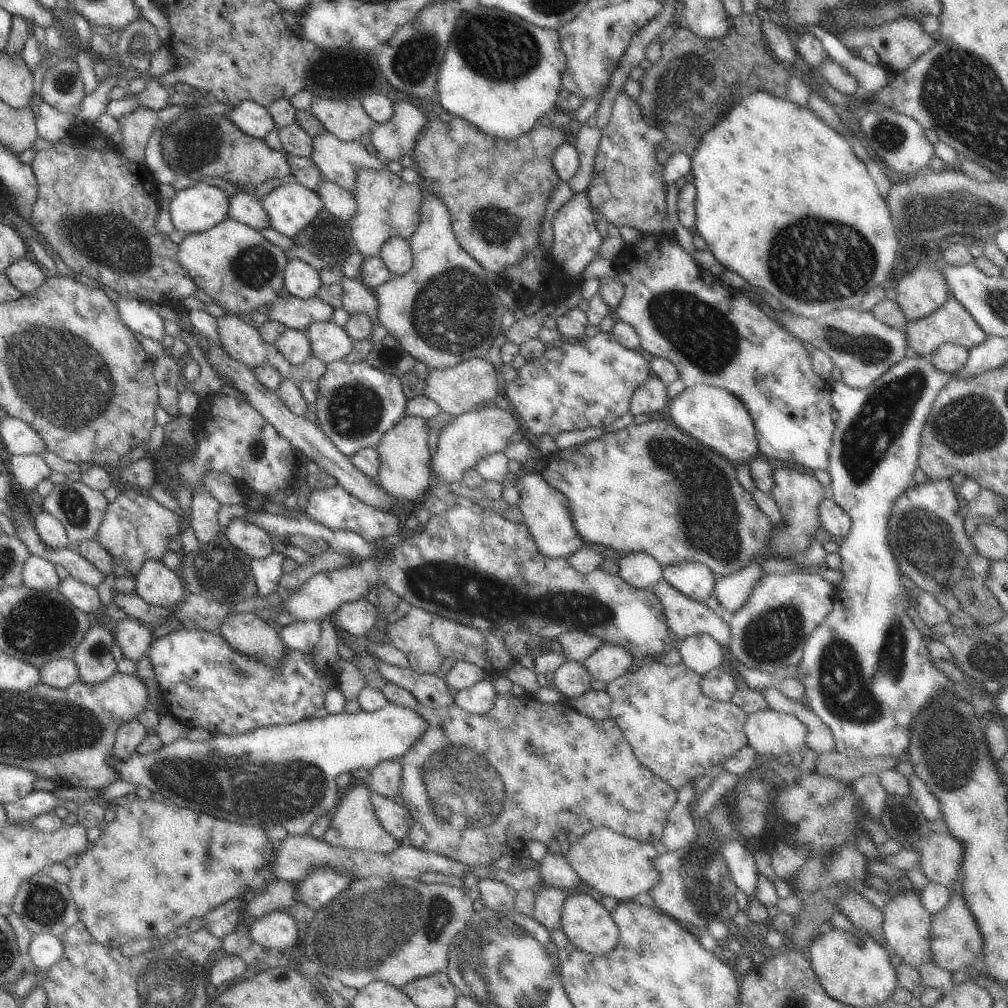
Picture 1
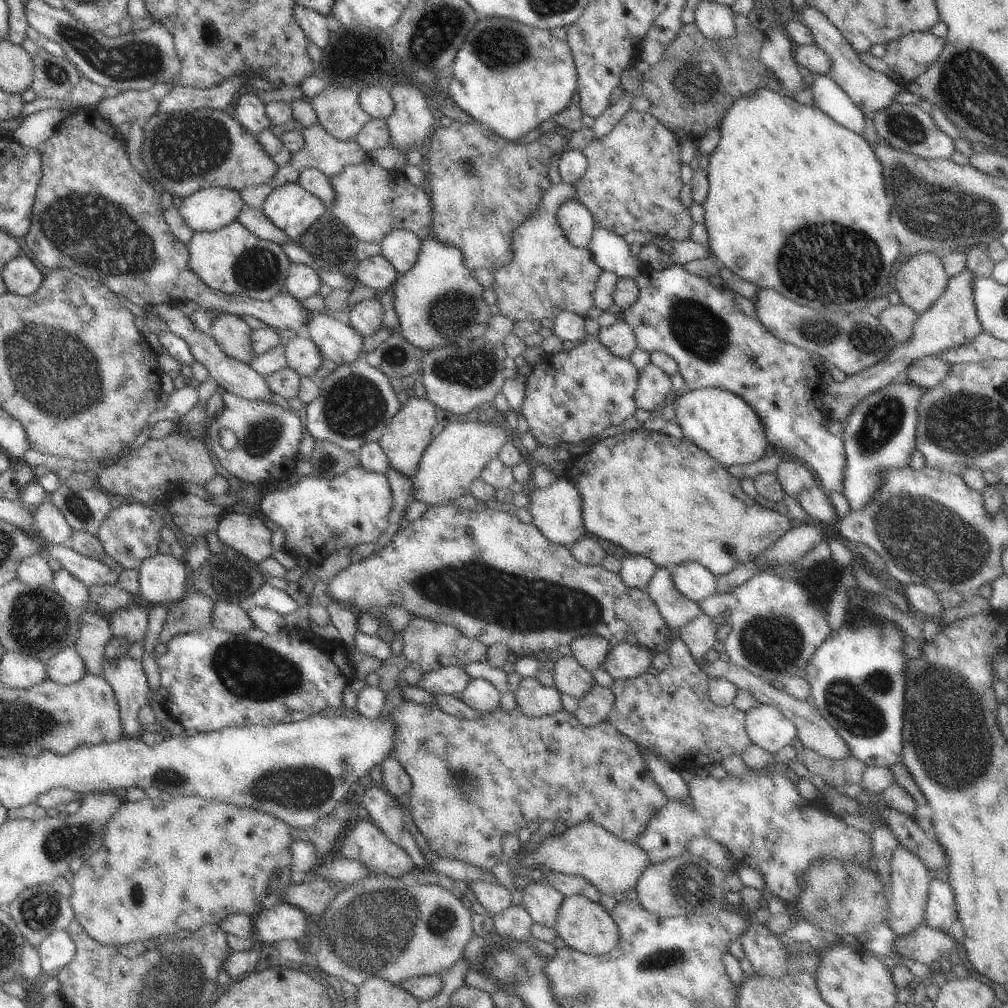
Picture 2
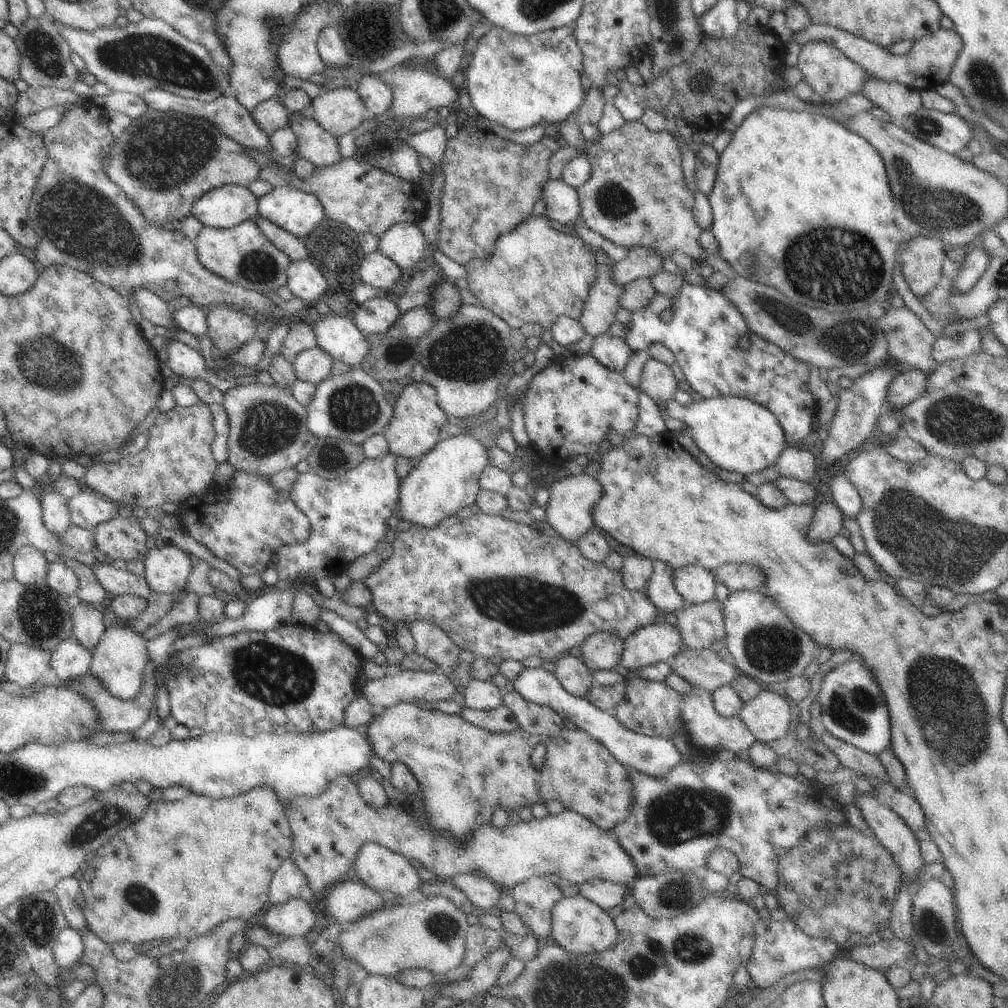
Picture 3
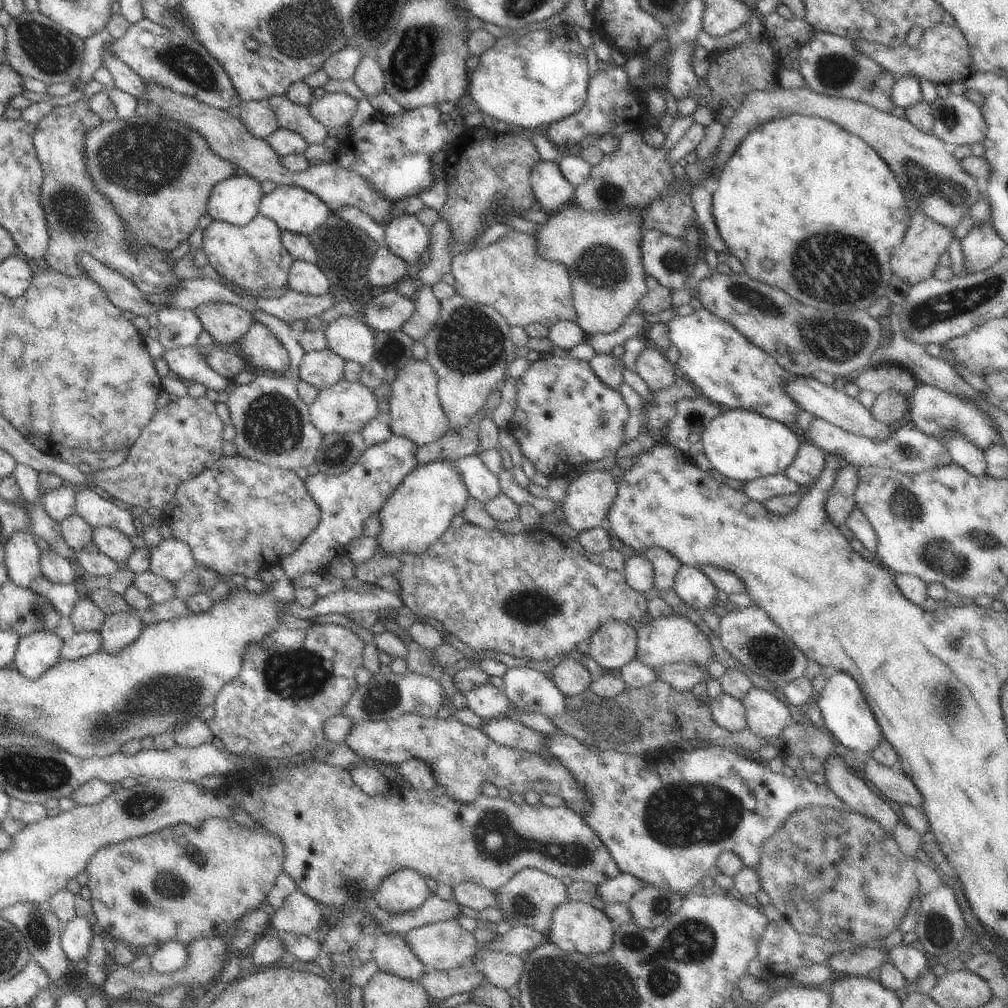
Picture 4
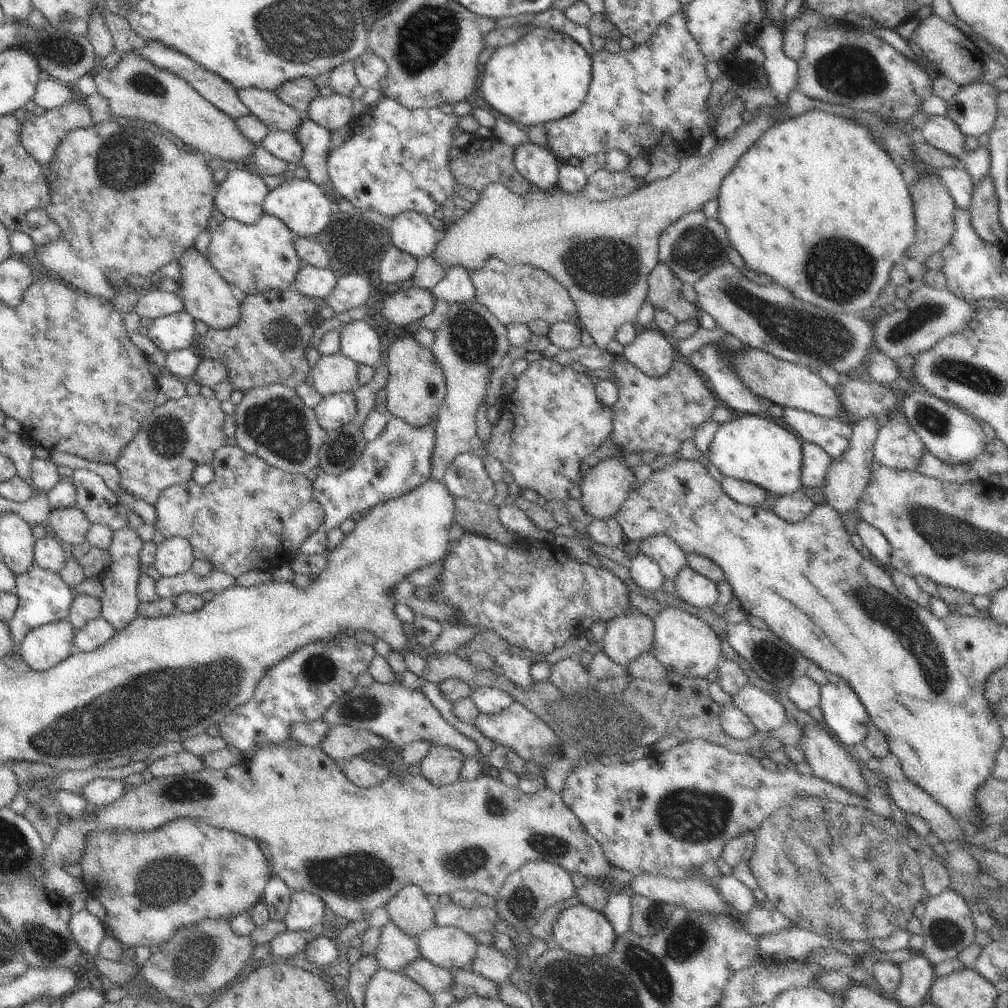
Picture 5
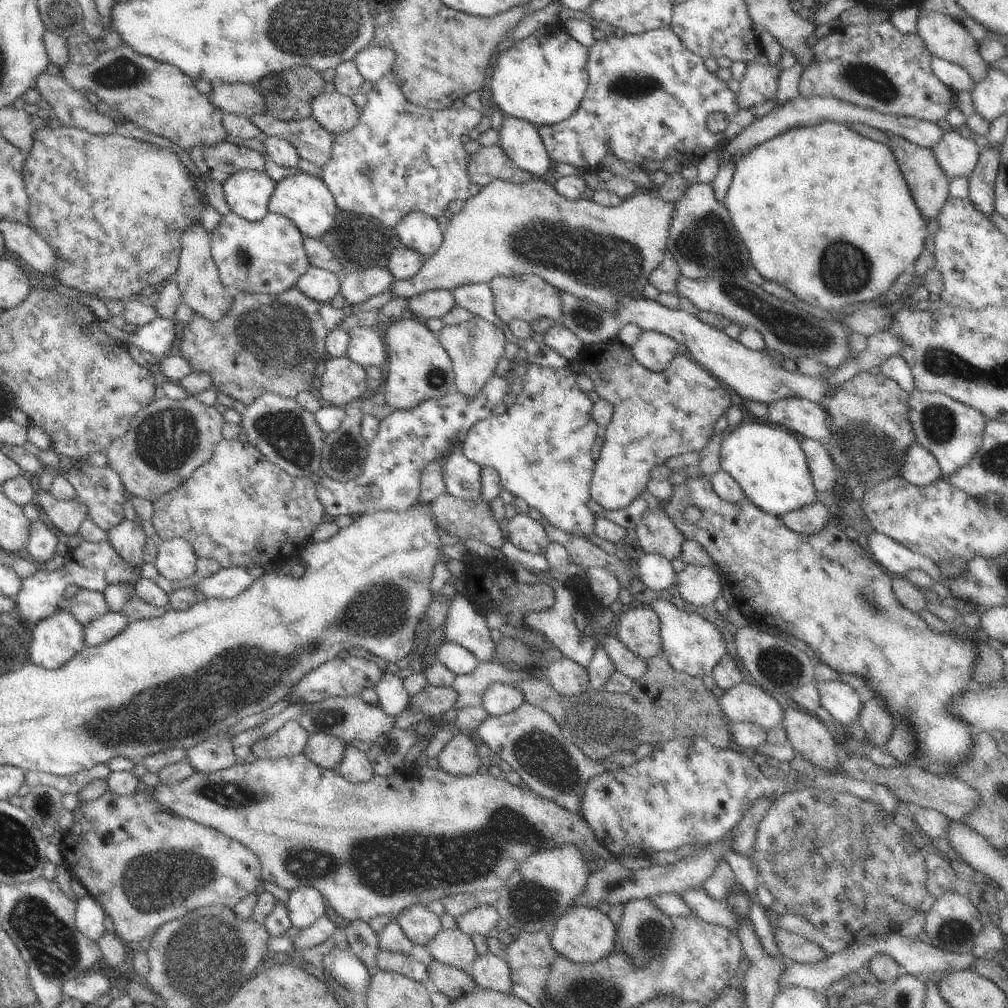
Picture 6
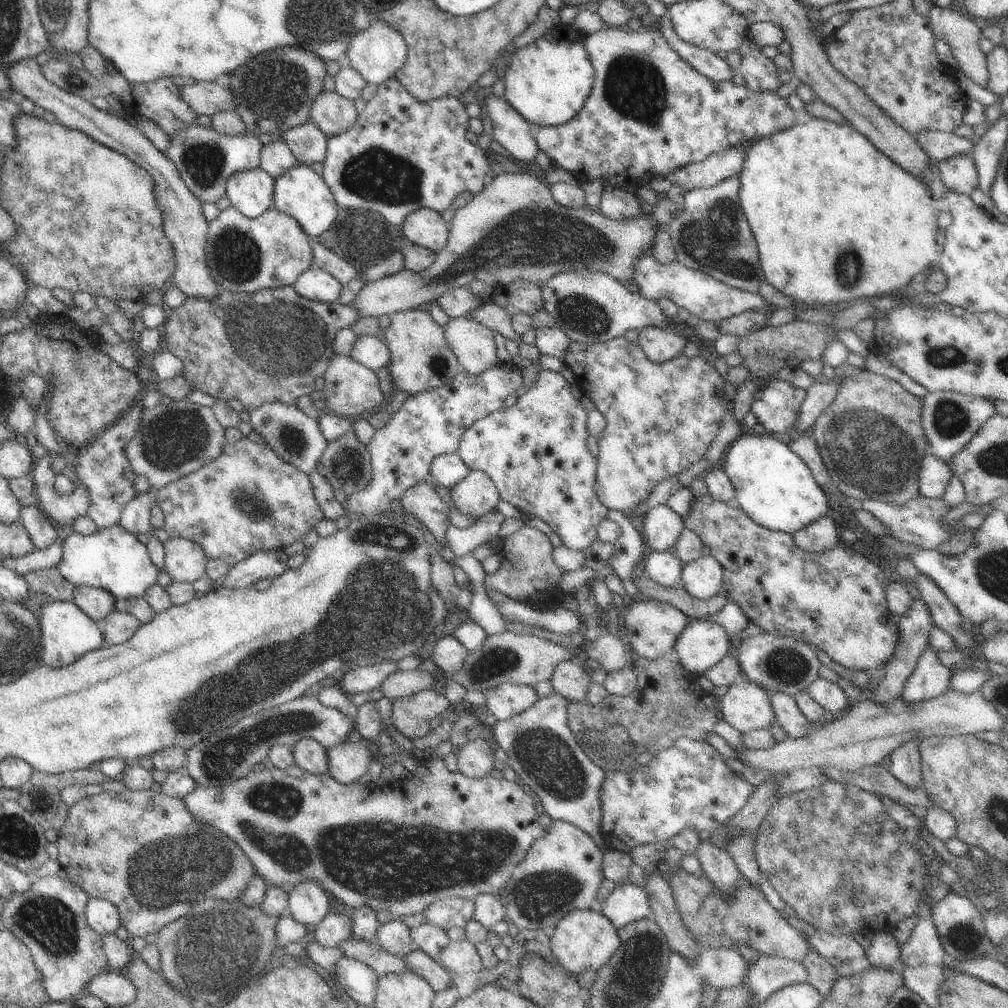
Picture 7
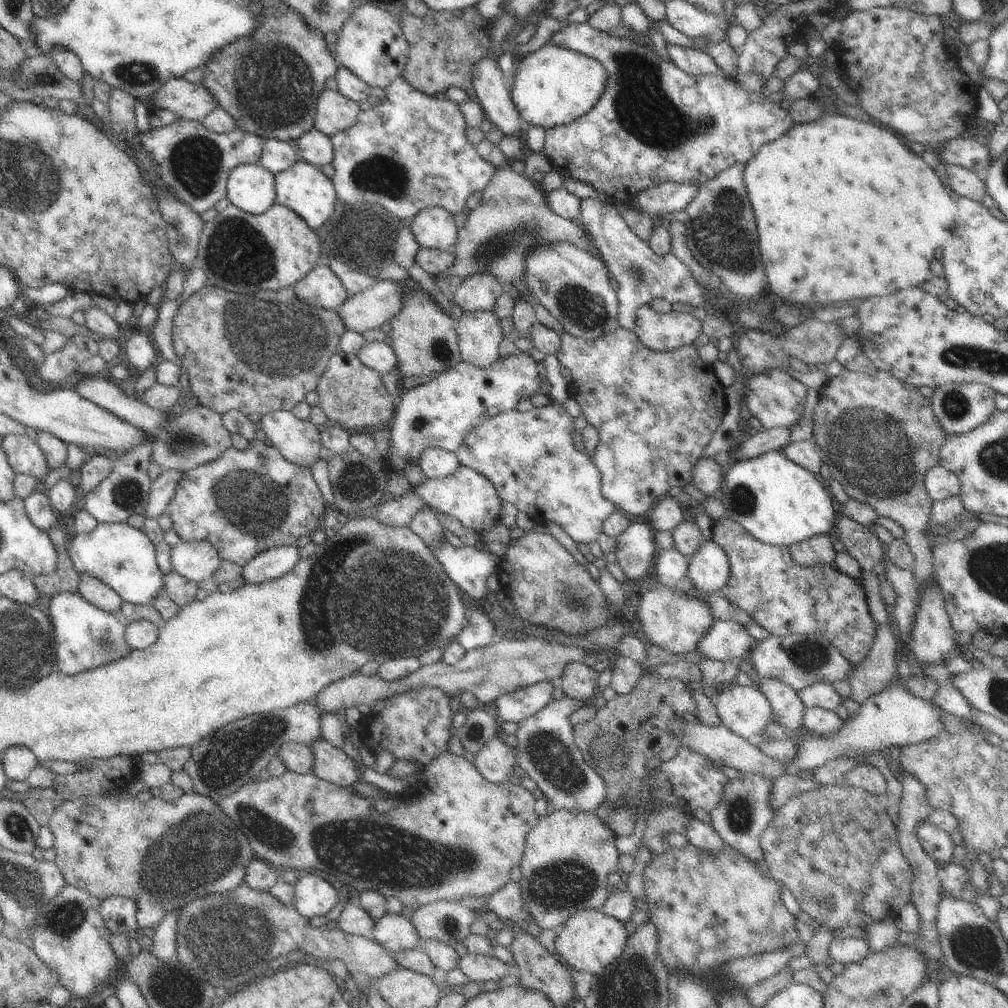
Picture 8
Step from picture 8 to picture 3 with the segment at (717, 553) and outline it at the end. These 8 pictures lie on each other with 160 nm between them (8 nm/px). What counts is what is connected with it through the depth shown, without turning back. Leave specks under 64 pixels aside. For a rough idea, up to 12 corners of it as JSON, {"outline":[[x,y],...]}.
{"outline":[[698,565],[674,569],[676,591],[691,605],[716,598],[715,578]]}

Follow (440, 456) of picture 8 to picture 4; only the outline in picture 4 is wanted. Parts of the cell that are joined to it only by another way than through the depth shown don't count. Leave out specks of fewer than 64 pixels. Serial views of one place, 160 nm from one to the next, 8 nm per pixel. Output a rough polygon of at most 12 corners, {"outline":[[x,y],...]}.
{"outline":[[478,455],[456,461],[471,498],[482,503],[501,494],[499,478]]}

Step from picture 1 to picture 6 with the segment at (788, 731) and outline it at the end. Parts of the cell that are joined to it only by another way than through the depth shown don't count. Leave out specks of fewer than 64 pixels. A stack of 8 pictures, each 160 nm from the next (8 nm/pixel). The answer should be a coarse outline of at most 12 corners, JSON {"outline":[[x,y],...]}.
{"outline":[[745,681],[719,702],[731,722],[766,731],[784,710],[758,685]]}

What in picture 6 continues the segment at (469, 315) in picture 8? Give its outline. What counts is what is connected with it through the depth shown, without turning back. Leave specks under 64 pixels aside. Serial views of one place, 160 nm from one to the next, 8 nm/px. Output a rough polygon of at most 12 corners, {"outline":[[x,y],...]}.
{"outline":[[476,315],[445,325],[454,390],[468,402],[495,373],[507,341]]}

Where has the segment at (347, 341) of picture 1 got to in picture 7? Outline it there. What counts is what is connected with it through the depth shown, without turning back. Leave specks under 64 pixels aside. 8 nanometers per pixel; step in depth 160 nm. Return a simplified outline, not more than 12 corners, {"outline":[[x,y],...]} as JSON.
{"outline":[[382,334],[358,336],[350,356],[374,372],[389,366]]}

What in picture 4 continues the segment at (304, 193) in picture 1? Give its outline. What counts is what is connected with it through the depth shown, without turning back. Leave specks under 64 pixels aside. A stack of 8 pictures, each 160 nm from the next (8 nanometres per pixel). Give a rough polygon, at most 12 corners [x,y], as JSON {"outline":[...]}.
{"outline":[[280,185],[259,214],[310,237],[332,211],[316,194]]}

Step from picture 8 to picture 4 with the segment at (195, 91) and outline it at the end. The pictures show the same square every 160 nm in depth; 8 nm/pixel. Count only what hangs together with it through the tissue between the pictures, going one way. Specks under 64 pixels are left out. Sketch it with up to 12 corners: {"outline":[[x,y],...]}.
{"outline":[[285,96],[267,100],[279,129],[300,134],[309,145],[322,145],[328,129],[309,108]]}

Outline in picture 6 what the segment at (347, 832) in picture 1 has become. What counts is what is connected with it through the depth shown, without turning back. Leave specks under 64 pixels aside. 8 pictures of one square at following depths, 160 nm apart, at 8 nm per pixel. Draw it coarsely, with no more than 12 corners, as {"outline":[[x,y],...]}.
{"outline":[[422,904],[393,919],[414,945],[428,945],[442,929]]}

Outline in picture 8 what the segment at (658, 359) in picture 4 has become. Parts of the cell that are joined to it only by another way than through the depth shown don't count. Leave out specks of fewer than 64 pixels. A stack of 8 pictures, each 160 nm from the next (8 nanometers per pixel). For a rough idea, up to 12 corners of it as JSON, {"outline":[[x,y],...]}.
{"outline":[[636,309],[632,329],[648,348],[693,345],[703,322],[685,312]]}

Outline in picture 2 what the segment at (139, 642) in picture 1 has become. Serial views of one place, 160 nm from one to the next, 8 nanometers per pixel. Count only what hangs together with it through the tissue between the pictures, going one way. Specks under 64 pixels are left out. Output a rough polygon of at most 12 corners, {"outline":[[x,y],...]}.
{"outline":[[132,604],[107,614],[113,636],[144,642],[149,612]]}

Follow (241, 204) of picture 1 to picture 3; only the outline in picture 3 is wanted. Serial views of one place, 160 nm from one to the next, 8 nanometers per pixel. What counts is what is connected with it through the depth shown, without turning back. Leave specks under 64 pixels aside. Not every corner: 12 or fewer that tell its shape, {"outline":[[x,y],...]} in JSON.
{"outline":[[264,216],[253,219],[290,260],[307,259],[302,238],[289,234]]}

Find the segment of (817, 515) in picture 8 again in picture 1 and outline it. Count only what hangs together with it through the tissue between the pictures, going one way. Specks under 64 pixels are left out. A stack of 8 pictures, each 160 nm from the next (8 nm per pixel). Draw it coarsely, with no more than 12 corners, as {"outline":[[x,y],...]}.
{"outline":[[687,387],[677,427],[734,465],[759,456],[752,417],[727,390]]}

